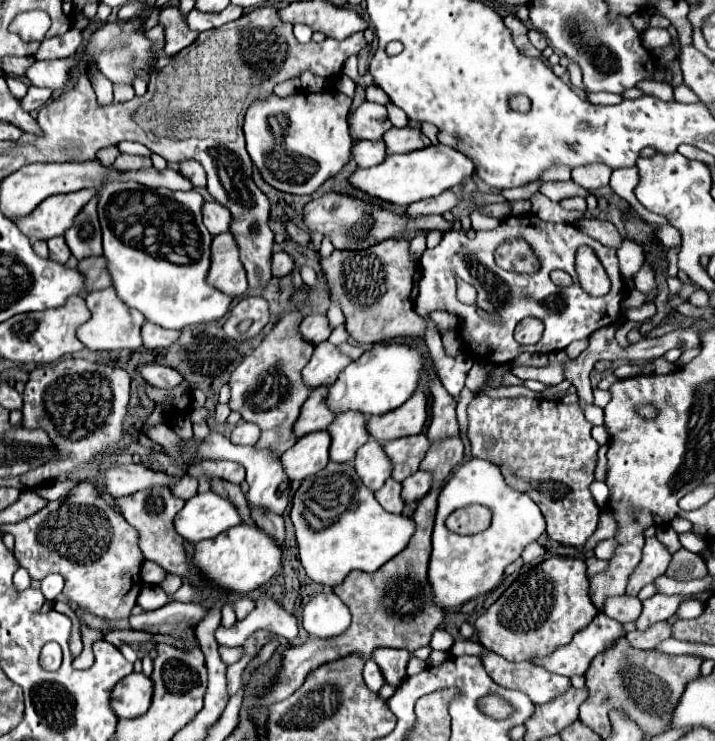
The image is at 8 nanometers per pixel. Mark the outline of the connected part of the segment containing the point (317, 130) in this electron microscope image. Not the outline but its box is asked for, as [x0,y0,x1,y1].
[244,91,352,195]

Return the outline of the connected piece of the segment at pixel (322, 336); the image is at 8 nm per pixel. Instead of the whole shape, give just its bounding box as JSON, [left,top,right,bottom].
[300,315,330,343]

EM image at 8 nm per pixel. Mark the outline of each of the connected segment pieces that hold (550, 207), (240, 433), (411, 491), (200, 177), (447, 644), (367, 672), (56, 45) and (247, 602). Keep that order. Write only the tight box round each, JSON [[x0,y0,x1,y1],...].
[[530,193,586,223],[230,421,260,445],[402,471,432,503],[180,161,204,187],[430,627,454,651],[362,659,384,691],[36,27,82,59],[232,597,256,621]]

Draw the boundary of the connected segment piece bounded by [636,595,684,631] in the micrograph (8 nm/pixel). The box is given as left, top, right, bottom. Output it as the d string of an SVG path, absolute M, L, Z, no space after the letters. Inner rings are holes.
M654 595L646 601L642 601L642 615L636 619L636 629L638 631L646 631L648 627L652 627L658 621L666 621L668 617L672 617L678 609L678 605L684 601L684 597L674 595Z

